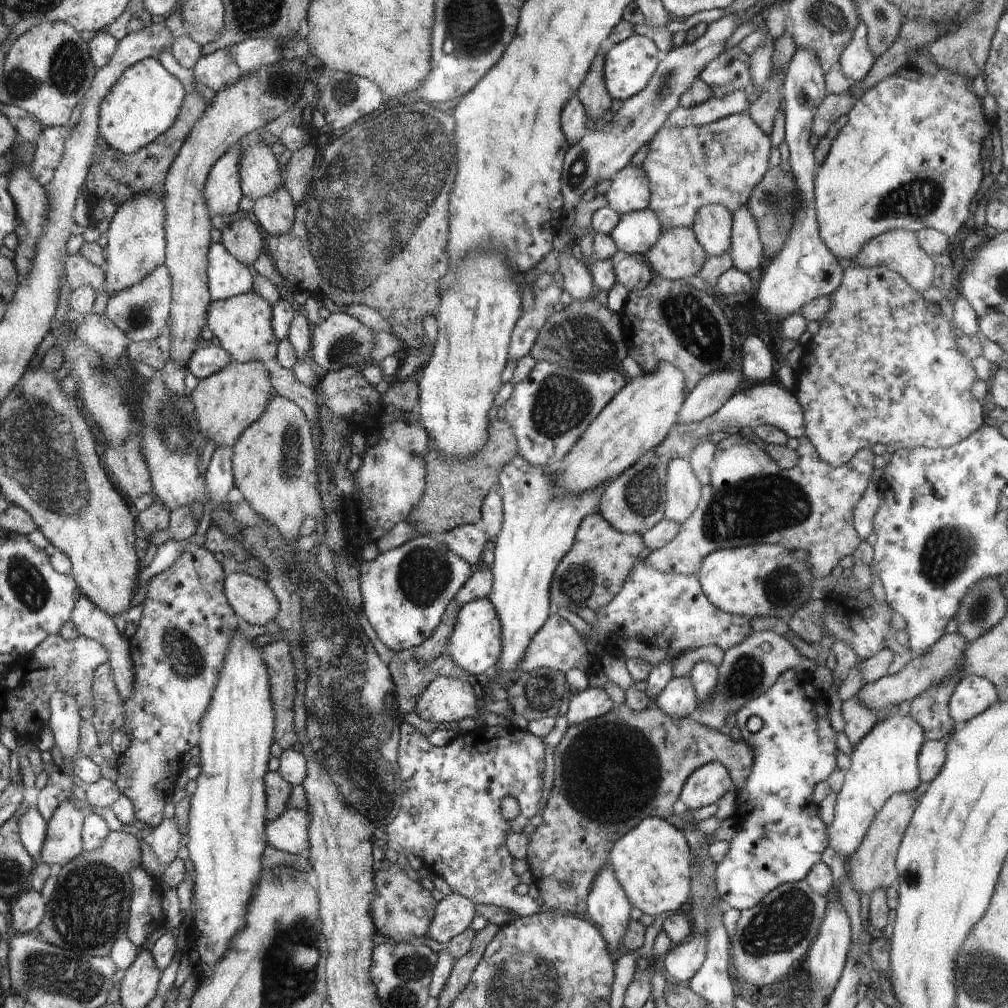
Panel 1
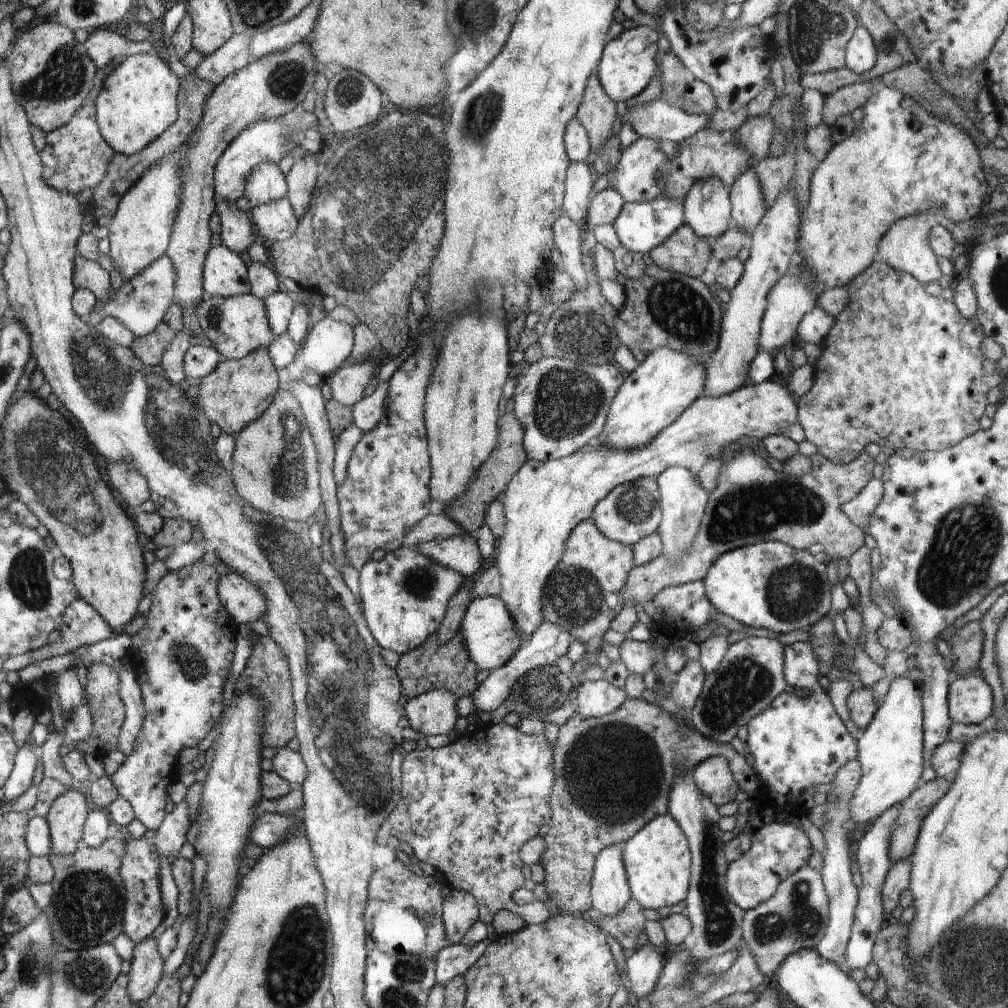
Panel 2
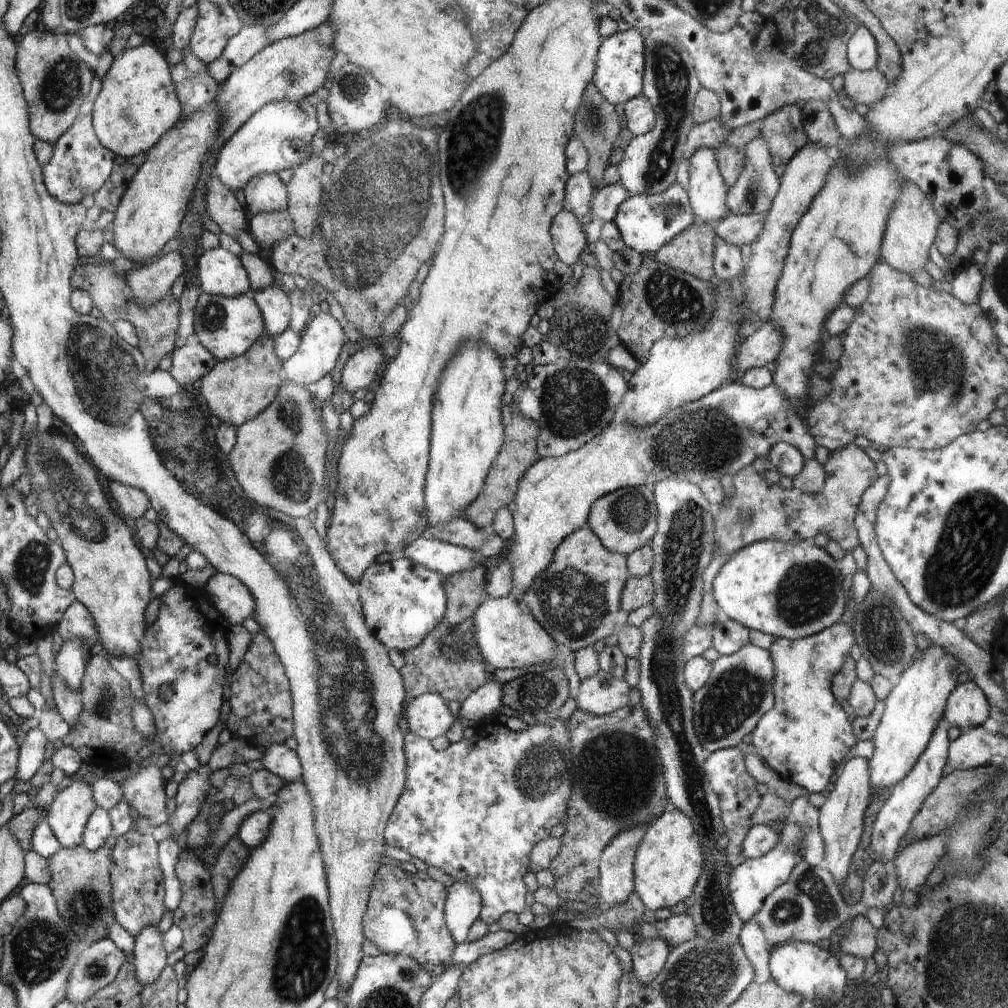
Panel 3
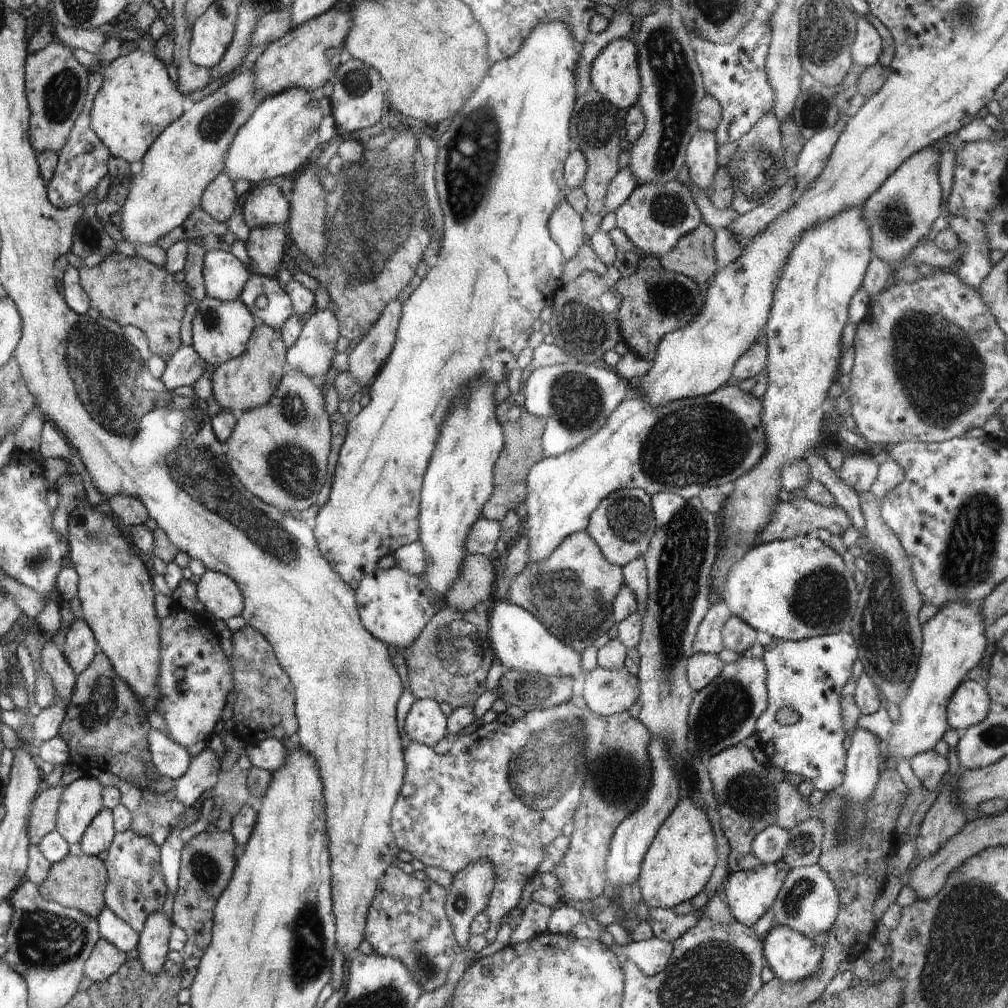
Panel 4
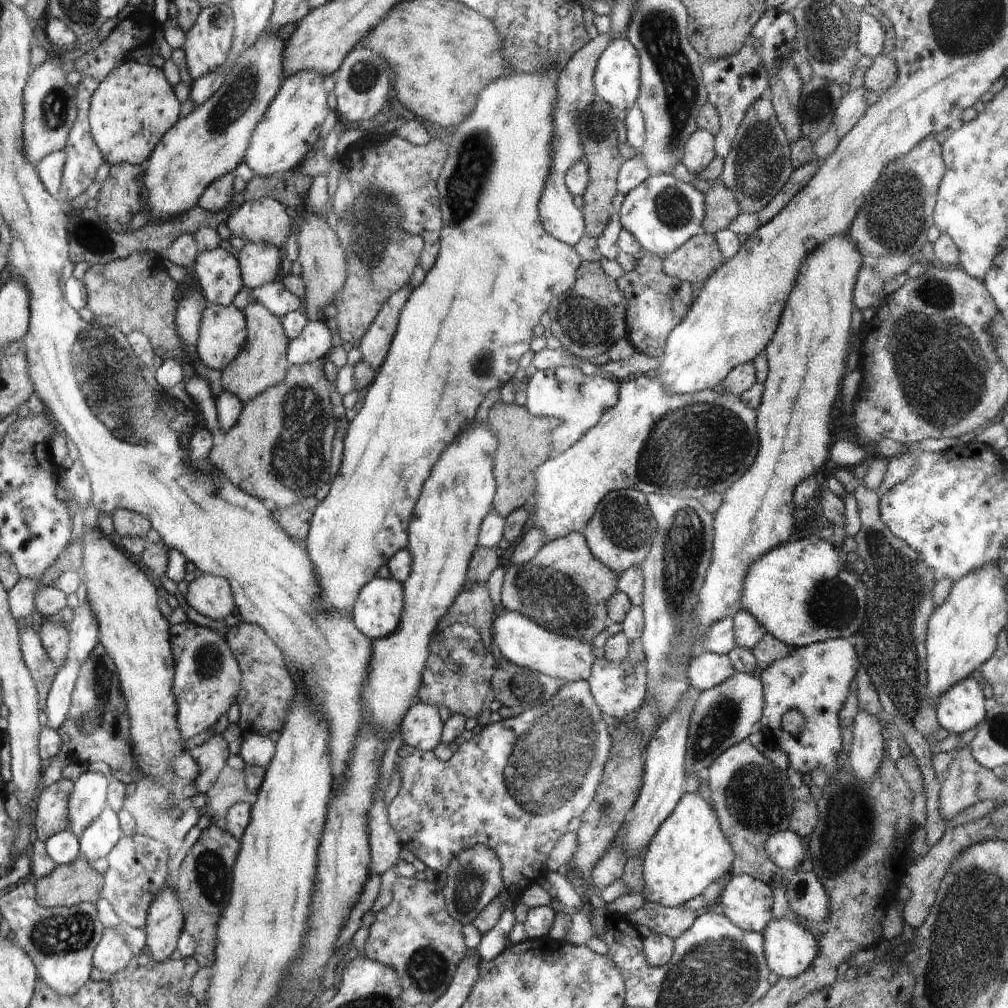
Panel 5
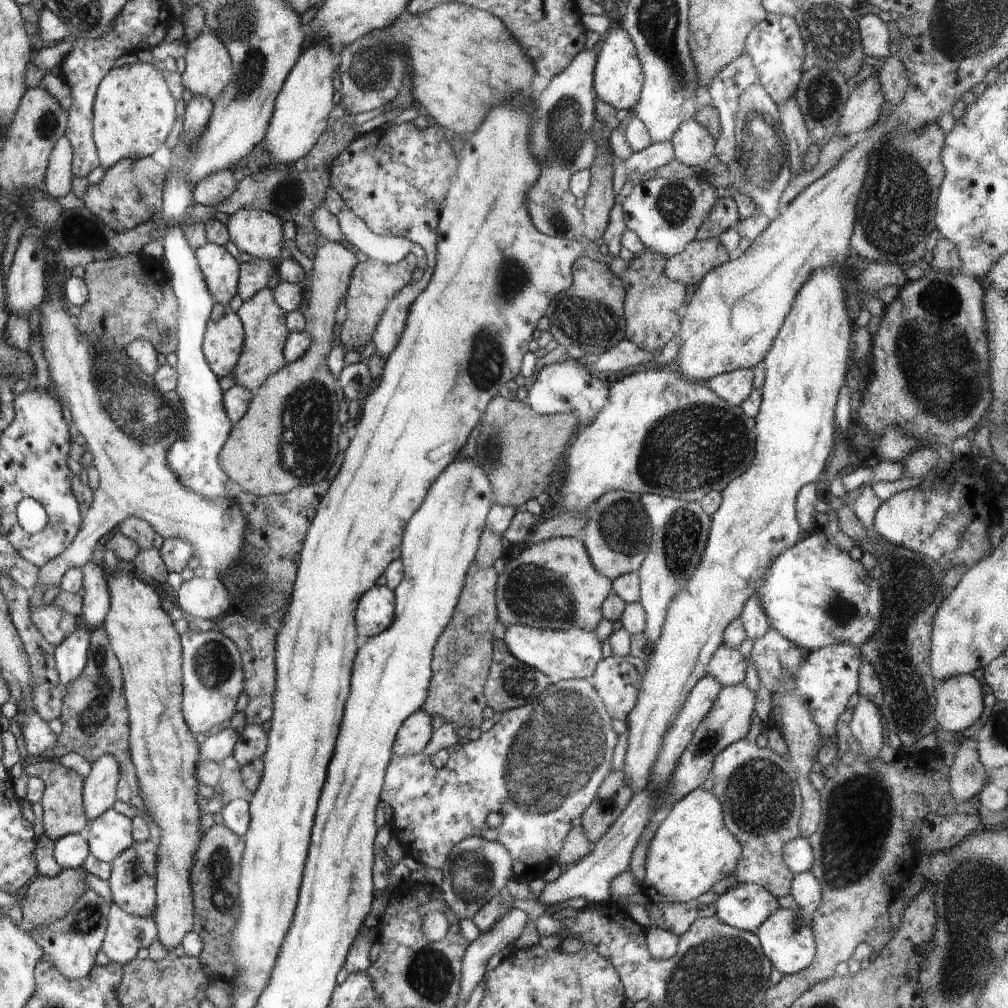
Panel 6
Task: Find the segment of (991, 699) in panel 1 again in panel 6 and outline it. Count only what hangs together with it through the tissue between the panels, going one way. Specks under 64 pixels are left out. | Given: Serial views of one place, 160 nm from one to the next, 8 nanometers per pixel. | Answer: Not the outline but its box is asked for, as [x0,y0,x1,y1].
[935,675,984,733]

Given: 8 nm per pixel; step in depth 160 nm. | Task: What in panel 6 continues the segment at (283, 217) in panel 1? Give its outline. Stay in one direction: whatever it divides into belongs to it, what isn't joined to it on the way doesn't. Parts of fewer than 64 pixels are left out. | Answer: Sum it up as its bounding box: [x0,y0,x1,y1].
[238,259,276,300]

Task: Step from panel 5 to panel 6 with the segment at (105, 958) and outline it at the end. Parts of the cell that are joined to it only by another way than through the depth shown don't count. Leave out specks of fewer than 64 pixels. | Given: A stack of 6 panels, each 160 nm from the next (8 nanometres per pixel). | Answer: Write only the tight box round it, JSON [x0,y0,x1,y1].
[102,902,158,965]

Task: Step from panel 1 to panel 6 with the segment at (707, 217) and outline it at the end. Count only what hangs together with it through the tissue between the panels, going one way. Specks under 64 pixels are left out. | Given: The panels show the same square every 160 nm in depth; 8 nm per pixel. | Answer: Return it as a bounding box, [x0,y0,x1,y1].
[670,118,715,167]

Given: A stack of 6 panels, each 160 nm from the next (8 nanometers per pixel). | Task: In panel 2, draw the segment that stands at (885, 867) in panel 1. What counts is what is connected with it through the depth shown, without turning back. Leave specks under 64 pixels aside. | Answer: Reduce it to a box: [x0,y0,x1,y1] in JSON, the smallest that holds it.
[888,777,952,864]

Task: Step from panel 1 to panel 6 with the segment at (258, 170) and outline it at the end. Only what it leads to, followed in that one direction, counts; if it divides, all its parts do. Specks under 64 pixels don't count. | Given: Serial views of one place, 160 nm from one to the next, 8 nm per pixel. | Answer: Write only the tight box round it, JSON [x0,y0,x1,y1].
[227,208,282,262]

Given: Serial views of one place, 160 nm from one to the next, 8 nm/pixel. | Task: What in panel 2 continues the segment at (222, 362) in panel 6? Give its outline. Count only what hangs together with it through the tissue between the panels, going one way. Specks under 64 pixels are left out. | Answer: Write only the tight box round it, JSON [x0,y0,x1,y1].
[195,294,275,360]

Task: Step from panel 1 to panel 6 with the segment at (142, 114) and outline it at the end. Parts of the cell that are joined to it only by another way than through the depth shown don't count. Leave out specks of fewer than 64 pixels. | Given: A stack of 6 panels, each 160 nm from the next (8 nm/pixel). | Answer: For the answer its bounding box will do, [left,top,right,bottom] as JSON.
[95,63,174,170]

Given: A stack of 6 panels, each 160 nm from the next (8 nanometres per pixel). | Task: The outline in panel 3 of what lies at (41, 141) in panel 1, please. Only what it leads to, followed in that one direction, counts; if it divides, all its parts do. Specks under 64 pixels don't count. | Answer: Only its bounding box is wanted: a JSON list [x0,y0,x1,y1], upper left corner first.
[44,77,116,204]

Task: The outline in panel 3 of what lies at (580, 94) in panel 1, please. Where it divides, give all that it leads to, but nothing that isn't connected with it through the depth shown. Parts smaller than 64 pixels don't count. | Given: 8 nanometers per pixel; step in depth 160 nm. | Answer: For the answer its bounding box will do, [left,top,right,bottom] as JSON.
[573,82,623,186]

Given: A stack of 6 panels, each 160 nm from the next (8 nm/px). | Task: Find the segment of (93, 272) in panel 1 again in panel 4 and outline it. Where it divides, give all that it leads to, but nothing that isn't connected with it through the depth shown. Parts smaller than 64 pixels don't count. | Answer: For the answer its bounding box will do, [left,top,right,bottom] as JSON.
[75,252,193,363]

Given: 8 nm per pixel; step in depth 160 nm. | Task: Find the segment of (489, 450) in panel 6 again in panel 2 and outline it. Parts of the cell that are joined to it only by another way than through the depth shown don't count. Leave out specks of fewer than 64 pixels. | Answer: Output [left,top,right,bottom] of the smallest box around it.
[443,412,527,534]

